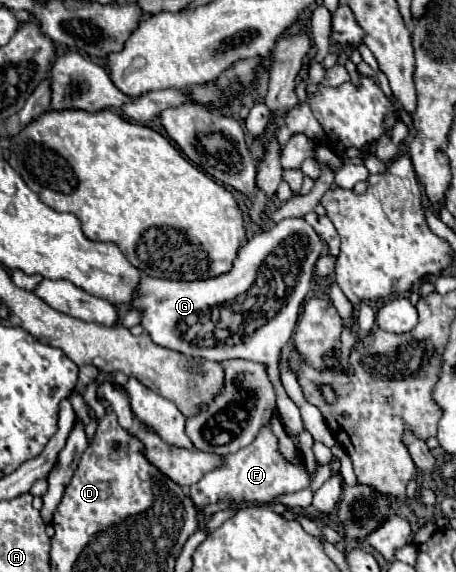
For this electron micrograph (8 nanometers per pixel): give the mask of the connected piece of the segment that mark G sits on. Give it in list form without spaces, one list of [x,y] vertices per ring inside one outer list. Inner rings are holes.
[[[300,217],[282,219],[268,231],[254,233],[238,249],[234,265],[228,273],[206,281],[170,281],[144,275],[140,293],[132,305],[142,309],[142,325],[152,341],[162,347],[208,361],[246,359],[272,367],[274,376],[270,376],[270,380],[277,395],[278,414],[291,432],[298,436],[305,429],[298,407],[288,397],[279,378],[278,361],[280,349],[288,343],[298,323],[300,307],[310,291],[312,267],[322,255],[322,249],[324,243],[312,225]],[[258,271],[262,287],[252,297],[250,289],[258,279]],[[226,301],[236,301],[236,311],[232,311]],[[250,303],[254,303],[254,321],[250,317]],[[248,331],[254,335],[248,335]]]

